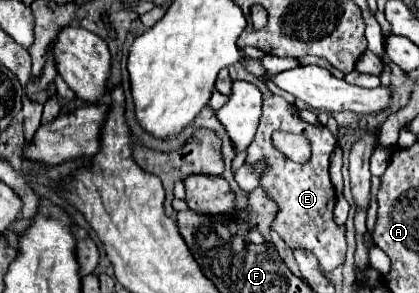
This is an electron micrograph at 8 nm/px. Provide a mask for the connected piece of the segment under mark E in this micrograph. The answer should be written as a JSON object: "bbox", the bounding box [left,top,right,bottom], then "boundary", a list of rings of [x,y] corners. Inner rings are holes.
{"bbox":[248,95,346,273],"boundary":[[[274,95],[264,101],[260,125],[256,131],[254,141],[248,147],[248,163],[266,161],[268,169],[260,181],[260,185],[266,189],[266,193],[280,205],[280,211],[272,223],[272,229],[286,241],[286,245],[304,247],[312,251],[318,257],[320,269],[324,273],[336,269],[344,263],[346,255],[346,237],[344,227],[338,227],[332,219],[332,211],[336,205],[336,191],[330,181],[330,155],[336,147],[336,137],[328,131],[328,127],[310,125],[300,117],[300,109],[294,103],[288,103],[284,97]],[[284,131],[284,133],[298,133],[306,135],[312,147],[312,157],[308,163],[294,163],[290,161],[282,151],[278,151],[272,143],[272,133]]]}

